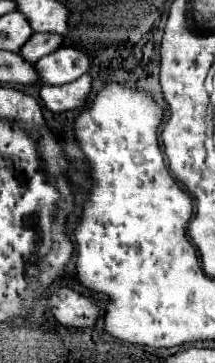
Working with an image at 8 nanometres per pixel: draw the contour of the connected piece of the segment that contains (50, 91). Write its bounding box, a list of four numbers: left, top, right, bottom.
[39,75,93,113]

